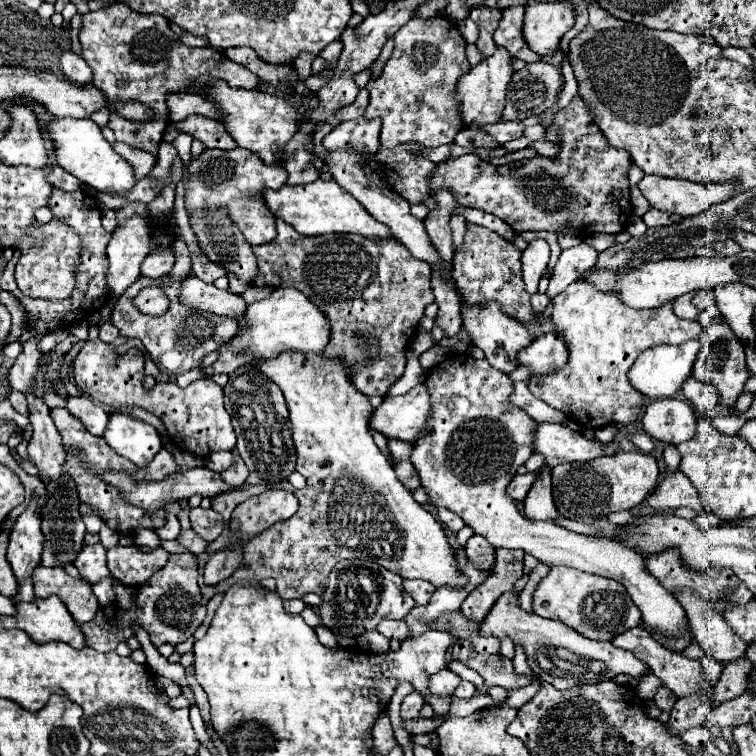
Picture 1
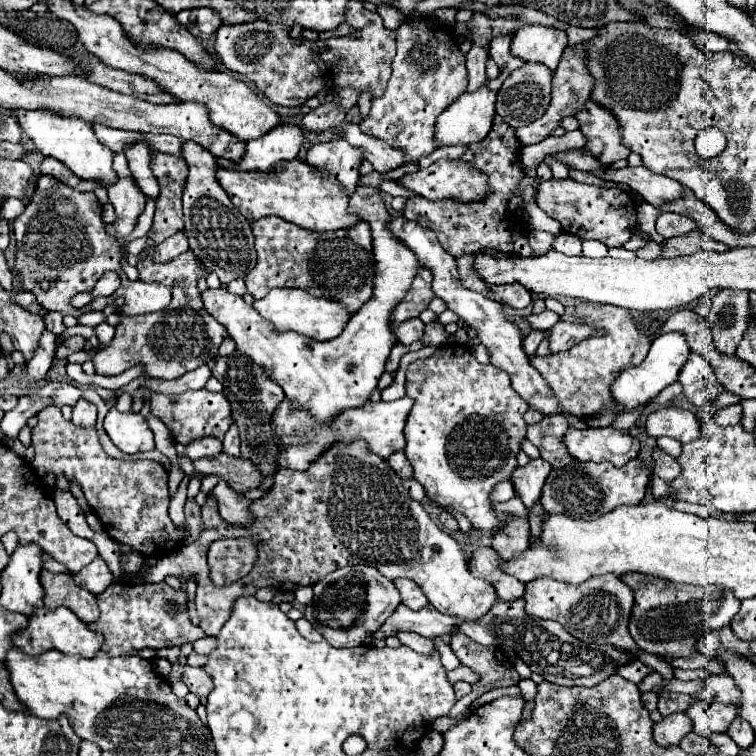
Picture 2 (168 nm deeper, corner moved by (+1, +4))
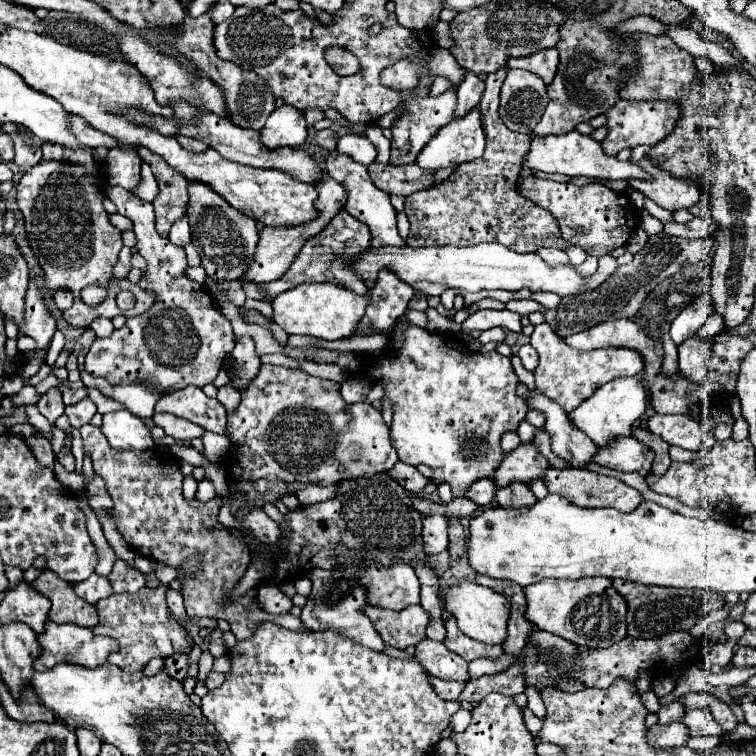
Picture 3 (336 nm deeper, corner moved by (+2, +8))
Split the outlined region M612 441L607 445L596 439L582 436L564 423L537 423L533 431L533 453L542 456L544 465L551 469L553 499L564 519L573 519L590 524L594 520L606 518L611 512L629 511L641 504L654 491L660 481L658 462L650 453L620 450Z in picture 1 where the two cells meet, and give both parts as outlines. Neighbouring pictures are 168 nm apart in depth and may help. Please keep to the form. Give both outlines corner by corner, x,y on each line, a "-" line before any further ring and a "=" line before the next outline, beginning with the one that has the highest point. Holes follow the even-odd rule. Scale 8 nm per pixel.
537,423
533,431
533,453
542,456
550,469
561,463
585,462
601,455
613,455
620,446
612,441
607,445
582,436
564,423
=
620,450
613,455
601,455
585,462
561,463
551,469
553,499
564,519
573,519
590,524
606,518
611,512
629,511
641,504
654,491
660,481
658,462
650,453

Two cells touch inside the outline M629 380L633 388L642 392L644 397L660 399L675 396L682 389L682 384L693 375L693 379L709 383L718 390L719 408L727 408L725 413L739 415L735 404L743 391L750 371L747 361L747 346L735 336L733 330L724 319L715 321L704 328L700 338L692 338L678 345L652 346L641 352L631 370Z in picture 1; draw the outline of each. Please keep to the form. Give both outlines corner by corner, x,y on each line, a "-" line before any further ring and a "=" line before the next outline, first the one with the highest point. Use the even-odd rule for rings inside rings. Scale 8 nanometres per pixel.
724,319
715,321
708,328
704,328
700,334
700,352
693,367
693,379
702,383
709,383
718,390
719,408
727,408
725,413
739,415
735,404
743,391
747,379
750,377
750,371
747,361
747,346
742,343
740,338
735,336
733,330
=
692,338
678,345
652,346
641,352
631,370
629,380
633,388
642,392
644,397
660,399
675,396
676,392
682,389
682,384
692,376
695,361
700,352
700,340

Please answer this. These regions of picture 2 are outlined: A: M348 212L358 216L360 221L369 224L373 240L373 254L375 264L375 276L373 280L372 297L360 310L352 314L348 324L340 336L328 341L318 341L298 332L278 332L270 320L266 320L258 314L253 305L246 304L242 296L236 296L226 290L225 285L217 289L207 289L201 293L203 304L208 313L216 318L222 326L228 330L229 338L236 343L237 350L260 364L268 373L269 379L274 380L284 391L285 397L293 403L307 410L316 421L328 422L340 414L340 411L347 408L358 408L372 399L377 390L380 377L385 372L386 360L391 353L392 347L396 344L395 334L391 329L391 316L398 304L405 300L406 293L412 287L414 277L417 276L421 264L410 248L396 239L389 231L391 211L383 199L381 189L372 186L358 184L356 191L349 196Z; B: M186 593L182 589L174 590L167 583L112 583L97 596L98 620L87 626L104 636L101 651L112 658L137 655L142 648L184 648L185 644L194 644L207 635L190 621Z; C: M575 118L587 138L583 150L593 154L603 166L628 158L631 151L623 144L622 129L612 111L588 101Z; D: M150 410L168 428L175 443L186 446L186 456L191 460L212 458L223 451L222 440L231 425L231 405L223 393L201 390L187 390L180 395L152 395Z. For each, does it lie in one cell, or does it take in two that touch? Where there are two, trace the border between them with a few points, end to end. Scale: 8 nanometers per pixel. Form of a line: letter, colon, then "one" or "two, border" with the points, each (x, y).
A: one
B: one
C: one
D: two, border (221, 441), (212, 435), (203, 435), (191, 439), (185, 445)

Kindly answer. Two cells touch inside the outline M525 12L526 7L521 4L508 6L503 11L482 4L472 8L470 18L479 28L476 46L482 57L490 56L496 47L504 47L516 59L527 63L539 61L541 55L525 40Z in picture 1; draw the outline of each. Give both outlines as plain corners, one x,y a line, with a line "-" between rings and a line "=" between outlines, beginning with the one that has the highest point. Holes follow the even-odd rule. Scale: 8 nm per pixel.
482,4
475,6
470,11
470,18
479,28
479,38
477,48
482,57
490,56
496,48
494,42
494,32
498,28
503,12
497,8
484,6
=
517,4
508,6
502,12
502,18
494,32
496,47
508,49
516,59
527,63
539,61
541,55
537,54
525,40
524,14
526,7

